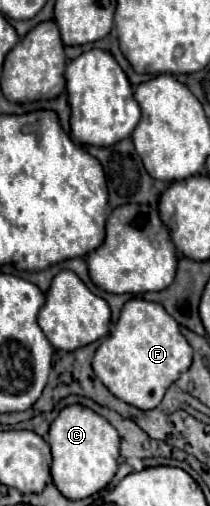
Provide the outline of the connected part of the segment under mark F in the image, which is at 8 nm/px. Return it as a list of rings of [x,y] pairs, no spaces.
[[[141,298],[129,300],[115,324],[115,332],[101,342],[93,358],[97,378],[113,396],[139,410],[153,410],[163,400],[167,388],[191,366],[193,348],[165,308]]]

